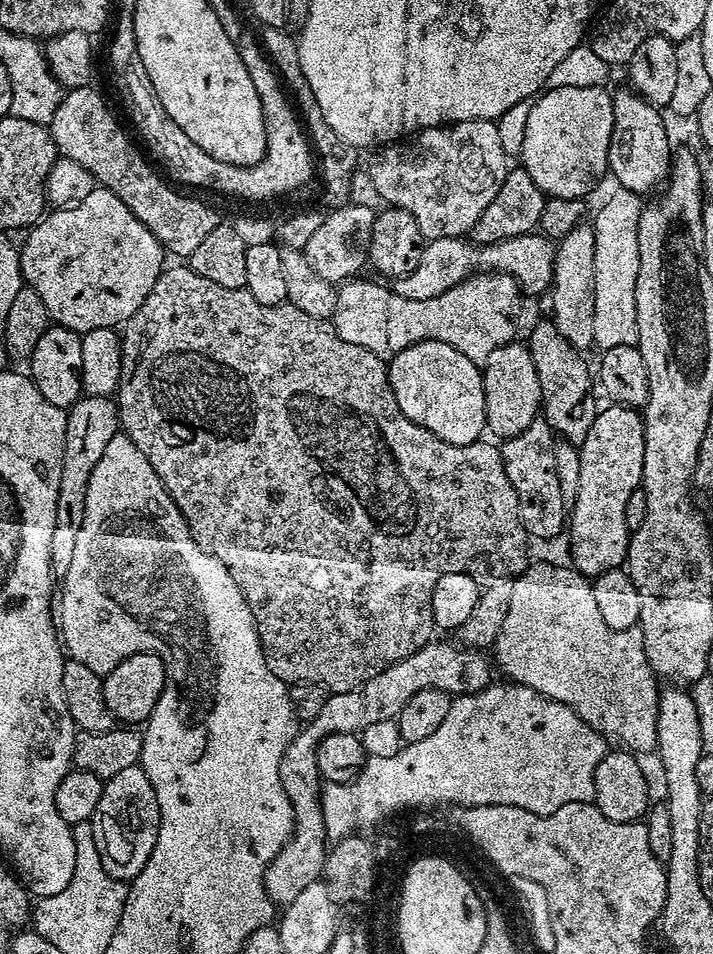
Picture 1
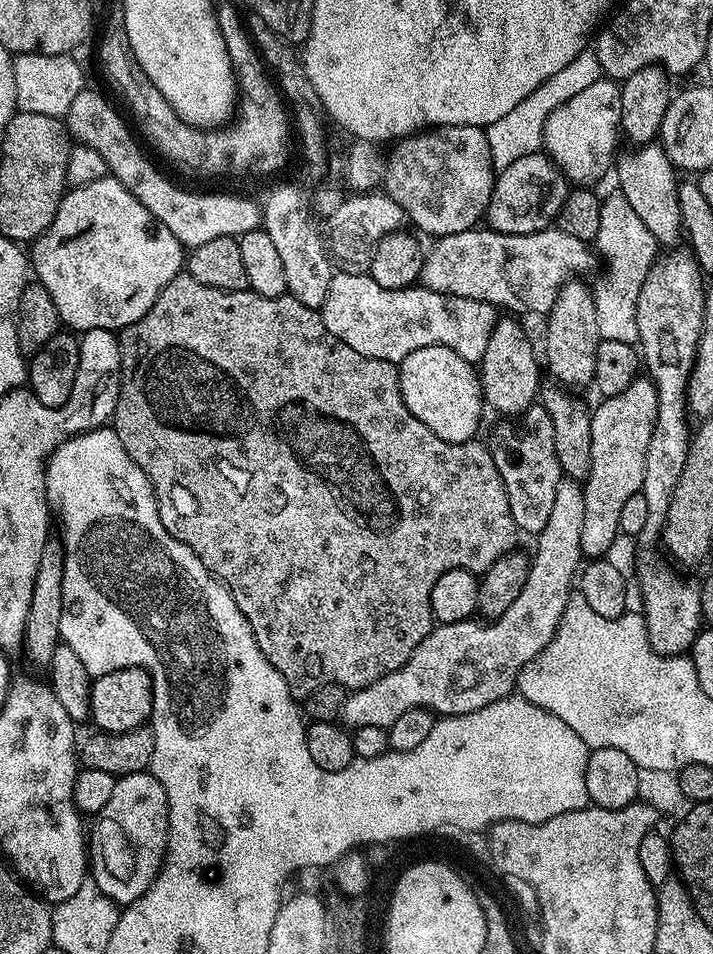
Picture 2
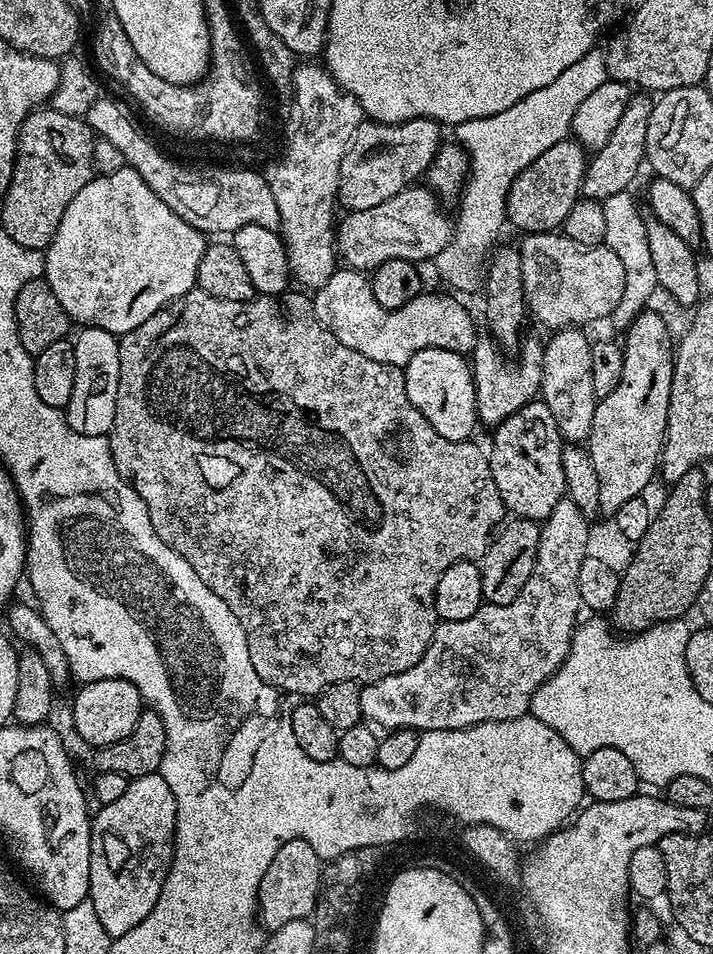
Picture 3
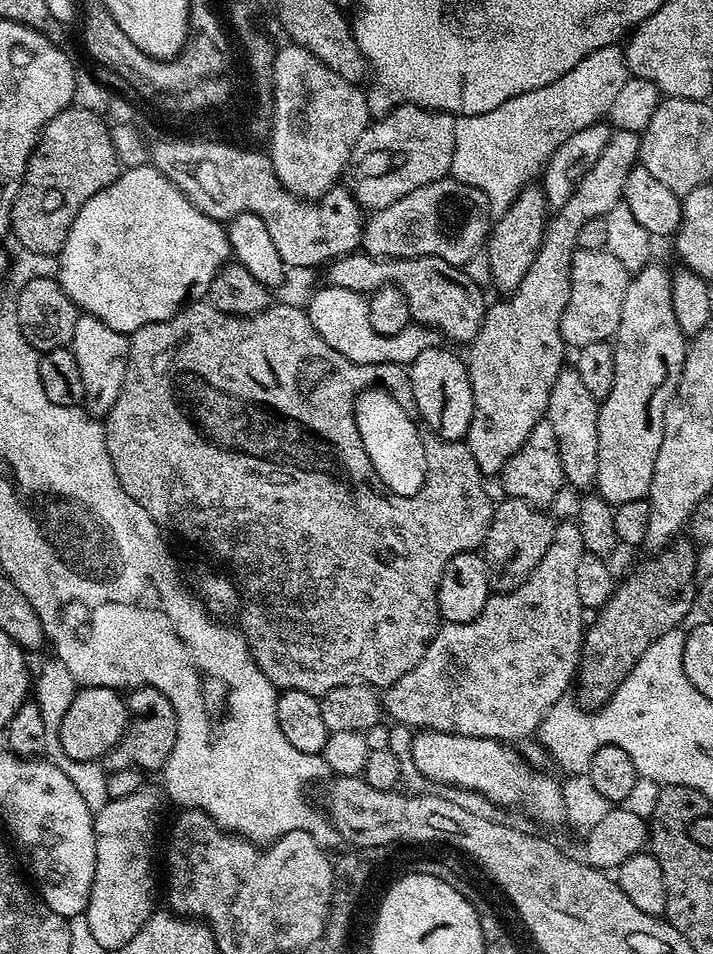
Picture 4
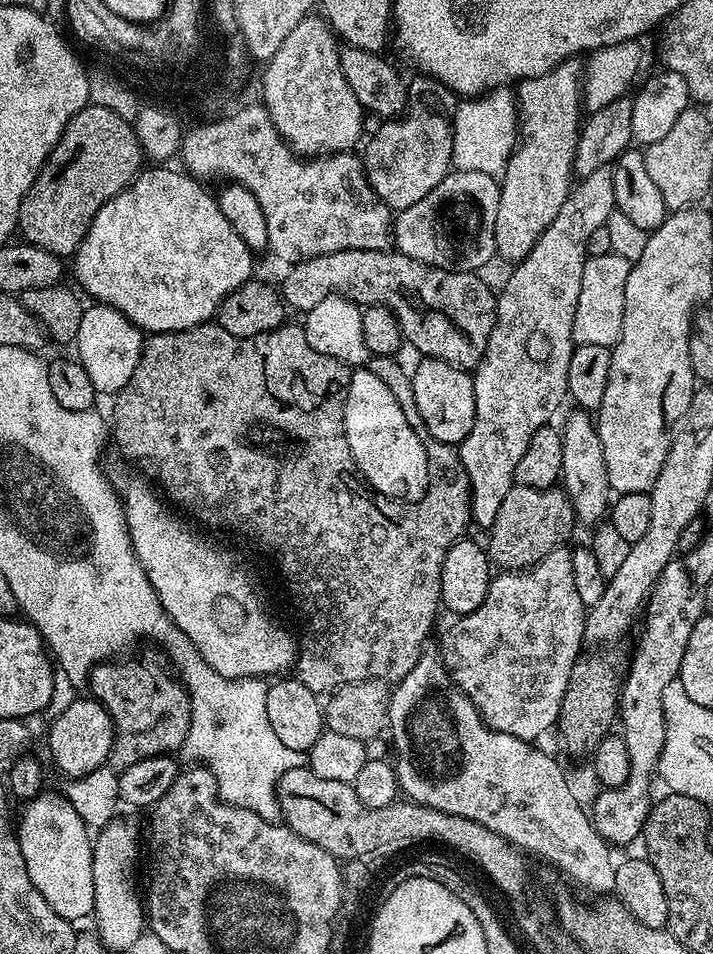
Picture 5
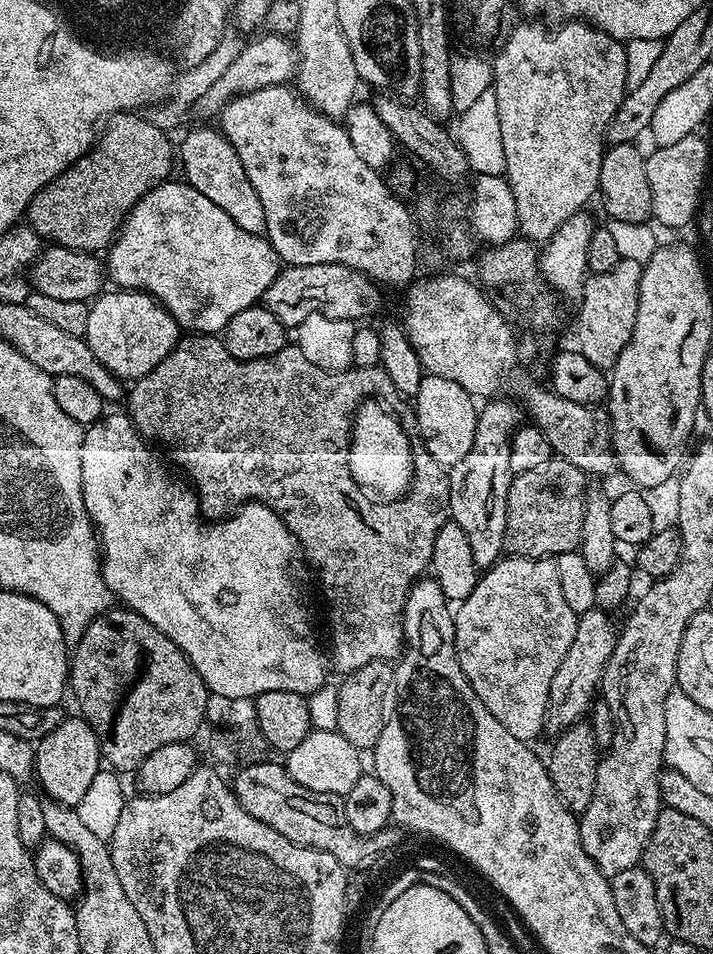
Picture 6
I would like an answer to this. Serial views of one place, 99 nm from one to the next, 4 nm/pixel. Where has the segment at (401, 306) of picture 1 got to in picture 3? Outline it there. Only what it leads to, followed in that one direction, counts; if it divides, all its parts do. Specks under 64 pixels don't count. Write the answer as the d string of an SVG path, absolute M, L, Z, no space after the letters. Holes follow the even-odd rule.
M340 266L326 286L315 289L311 301L322 326L326 326L342 346L350 346L350 350L358 350L358 354L366 354L366 358L374 358L374 362L403 366L418 350L427 348L471 353L478 339L471 314L455 304L455 295L448 298L428 295L418 295L401 308L386 309L374 298L372 281L363 271Z

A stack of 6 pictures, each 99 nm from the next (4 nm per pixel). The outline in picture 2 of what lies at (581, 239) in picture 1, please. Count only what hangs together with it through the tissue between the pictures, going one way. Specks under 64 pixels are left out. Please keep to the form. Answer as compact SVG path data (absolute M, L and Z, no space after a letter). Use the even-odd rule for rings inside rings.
M573 278L562 286L558 298L554 302L551 312L547 313L548 325L544 328L544 352L542 348L542 360L546 365L546 372L553 376L557 385L568 390L580 390L576 388L589 387L594 378L594 358L598 358L598 346L600 345L600 331L598 330L598 310L596 309L596 297L591 287L583 284L583 279Z

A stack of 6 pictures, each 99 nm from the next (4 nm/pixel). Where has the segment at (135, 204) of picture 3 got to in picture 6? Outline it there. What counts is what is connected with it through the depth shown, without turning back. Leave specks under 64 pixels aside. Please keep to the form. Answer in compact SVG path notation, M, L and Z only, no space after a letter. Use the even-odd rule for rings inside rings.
M172 178L159 184L158 187L152 188L128 212L120 231L116 234L115 240L107 249L106 276L111 283L112 280L116 283L113 285L117 289L145 292L147 296L153 296L175 318L181 329L187 330L189 328L187 331L192 334L220 334L223 333L226 322L230 322L230 318L234 318L234 314L238 314L238 310L246 310L251 304L263 301L264 291L280 273L282 261L264 236L246 234L246 230L242 230L242 226L234 226L234 218L230 218L230 214L226 214L223 210L218 210L218 206L214 206L214 202L210 202L210 198L206 198L206 194L198 194L198 190L191 188L187 182L177 180Z

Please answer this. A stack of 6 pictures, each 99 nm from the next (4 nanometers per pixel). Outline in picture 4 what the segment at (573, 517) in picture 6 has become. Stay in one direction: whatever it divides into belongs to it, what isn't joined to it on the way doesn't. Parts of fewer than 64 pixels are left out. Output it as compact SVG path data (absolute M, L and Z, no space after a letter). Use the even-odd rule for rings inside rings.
M504 498L495 505L492 521L484 535L483 558L488 567L488 586L493 593L513 592L542 562L546 546L552 541L554 520L547 516L547 511L525 500Z

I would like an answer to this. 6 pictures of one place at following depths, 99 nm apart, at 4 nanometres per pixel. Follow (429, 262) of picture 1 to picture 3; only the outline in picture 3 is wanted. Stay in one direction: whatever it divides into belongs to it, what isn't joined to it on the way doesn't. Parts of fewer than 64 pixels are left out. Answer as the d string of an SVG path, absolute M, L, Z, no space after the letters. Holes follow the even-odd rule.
M542 232L539 234L528 234L523 237L524 244L519 245L520 257L522 258L522 274L524 275L524 303L527 311L532 312L548 327L548 330L559 330L562 328L571 328L573 326L588 326L584 324L592 324L595 320L607 321L614 309L618 306L618 302L622 302L622 290L626 290L626 270L622 270L622 258L618 258L618 254L614 254L614 250L610 250L605 243L584 246L583 244L572 241L570 237L556 232Z

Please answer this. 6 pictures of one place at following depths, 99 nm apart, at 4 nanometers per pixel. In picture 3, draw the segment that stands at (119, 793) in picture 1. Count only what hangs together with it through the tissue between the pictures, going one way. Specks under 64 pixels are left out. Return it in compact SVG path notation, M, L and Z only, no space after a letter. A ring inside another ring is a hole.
M159 772L129 779L122 798L97 807L91 822L88 899L106 934L115 938L134 930L162 894L176 839L174 794Z

